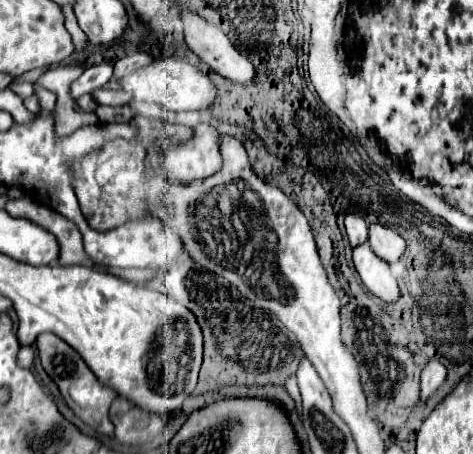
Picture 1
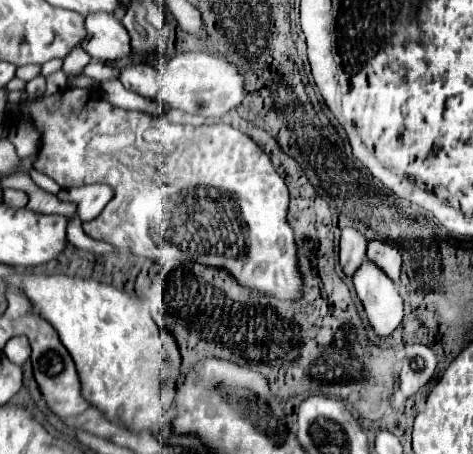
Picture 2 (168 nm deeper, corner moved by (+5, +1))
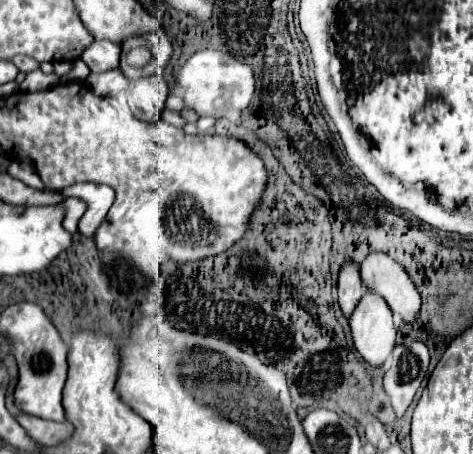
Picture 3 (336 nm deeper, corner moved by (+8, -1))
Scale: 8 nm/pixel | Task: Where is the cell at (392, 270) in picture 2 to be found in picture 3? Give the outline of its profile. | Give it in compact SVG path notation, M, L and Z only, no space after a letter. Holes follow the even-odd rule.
M372 252L360 264L362 280L370 290L382 294L388 306L402 320L414 322L420 310L420 294L416 292L406 270L384 252Z

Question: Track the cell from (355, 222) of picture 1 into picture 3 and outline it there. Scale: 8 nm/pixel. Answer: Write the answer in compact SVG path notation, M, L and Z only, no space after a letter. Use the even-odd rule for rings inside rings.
M346 260L338 274L338 300L340 300L340 308L346 316L352 314L360 296L362 296L360 266L354 260Z

